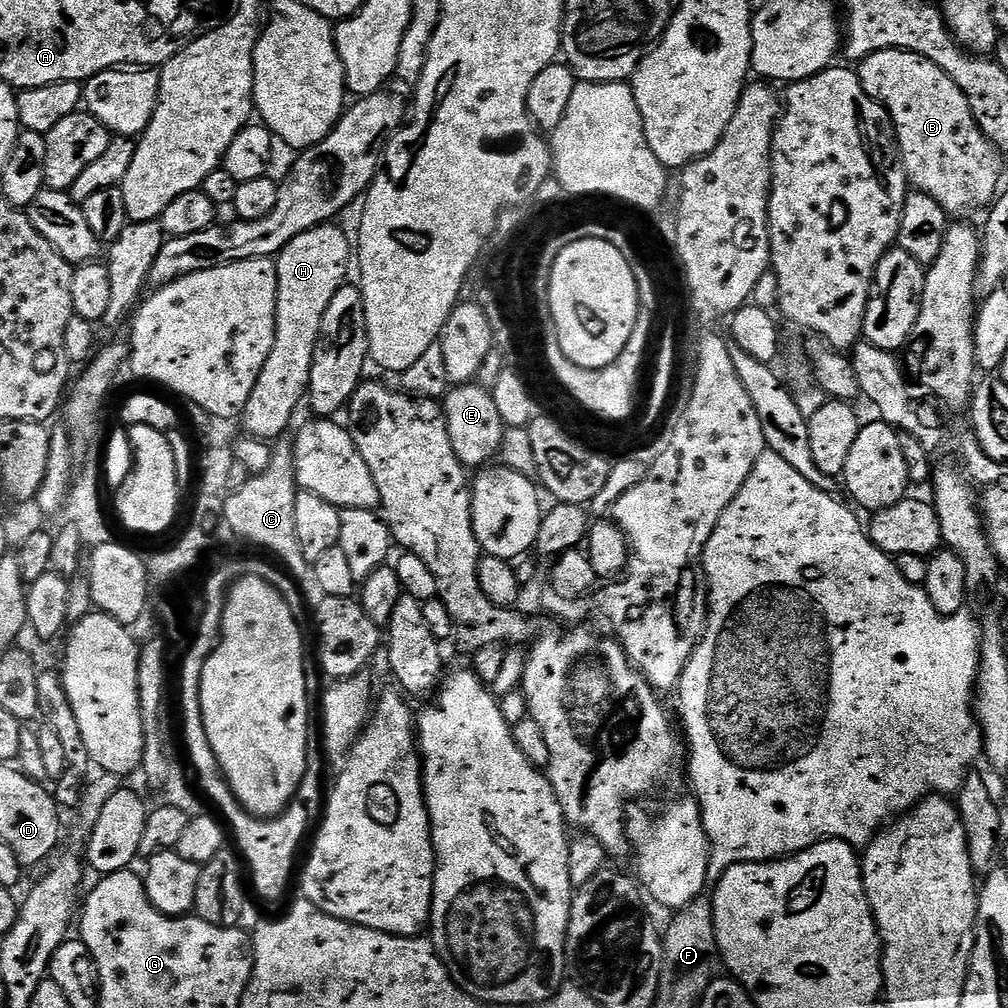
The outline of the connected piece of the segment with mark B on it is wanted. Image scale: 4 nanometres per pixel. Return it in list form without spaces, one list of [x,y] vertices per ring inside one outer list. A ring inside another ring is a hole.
[[[887,48],[886,50],[878,50],[874,54],[867,56],[866,59],[859,61],[858,75],[868,97],[882,105],[891,127],[892,124],[896,127],[896,132],[894,131],[894,143],[898,149],[900,163],[904,165],[904,172],[908,175],[908,183],[915,191],[930,194],[930,198],[934,198],[934,202],[941,204],[945,212],[952,218],[963,217],[960,216],[963,212],[981,211],[980,213],[983,213],[992,207],[1002,188],[1002,185],[1000,185],[1000,175],[1003,174],[1004,168],[1006,168],[1006,162],[1000,157],[999,150],[988,141],[986,134],[982,134],[982,130],[970,110],[970,102],[966,98],[966,94],[936,65],[936,63],[932,60],[928,60],[925,56],[919,56],[913,52],[904,52],[901,48]]]

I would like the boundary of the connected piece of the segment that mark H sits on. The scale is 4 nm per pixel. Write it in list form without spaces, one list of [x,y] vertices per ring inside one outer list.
[[[332,222],[319,224],[317,228],[298,234],[275,257],[278,288],[274,346],[248,395],[246,406],[240,410],[240,428],[245,435],[269,442],[279,439],[278,436],[289,426],[294,410],[307,395],[322,314],[329,308],[337,290],[343,287],[348,259],[354,256],[347,234],[336,226]]]

